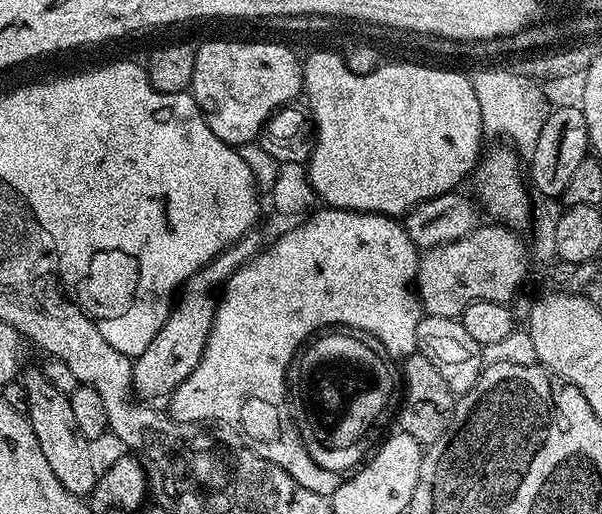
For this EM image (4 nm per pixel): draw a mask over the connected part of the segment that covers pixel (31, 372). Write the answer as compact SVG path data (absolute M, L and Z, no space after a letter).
M41 367L29 368L21 373L20 383L24 385L28 394L25 415L32 426L32 434L36 434L36 442L40 442L40 450L44 453L48 466L52 466L52 474L56 474L60 486L77 496L89 497L96 483L94 460L90 457L91 441L87 440L84 434L80 434L76 426L69 395L56 390L56 386L52 386L52 382L44 378Z

